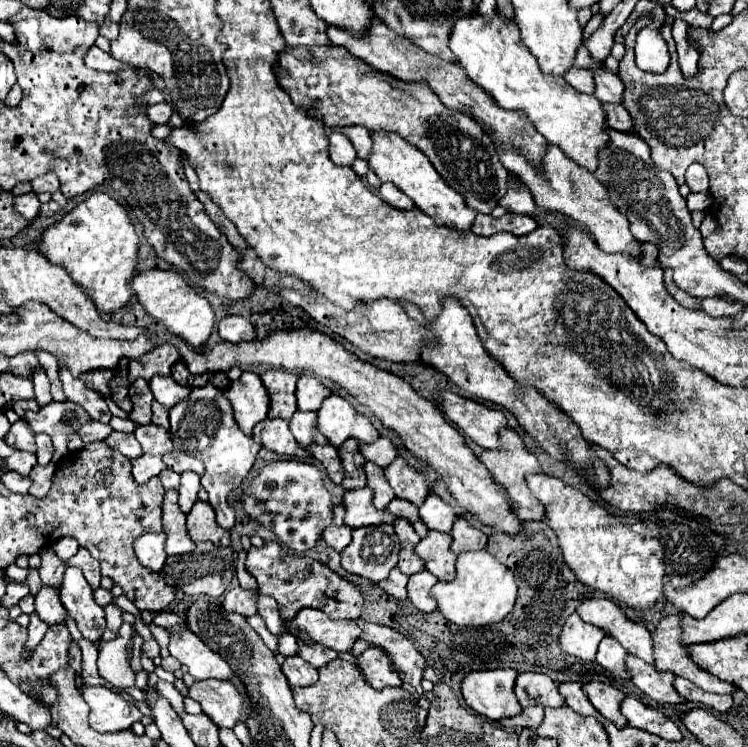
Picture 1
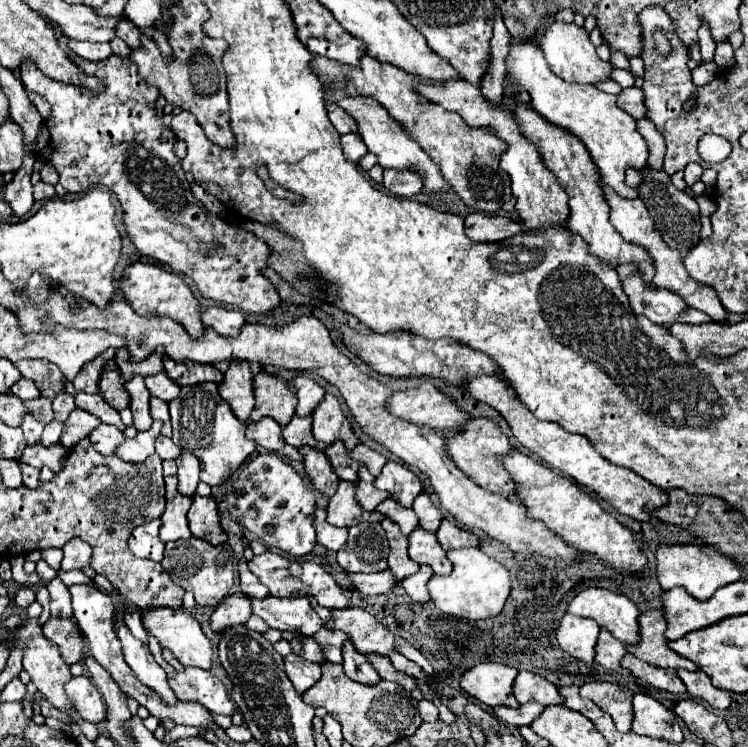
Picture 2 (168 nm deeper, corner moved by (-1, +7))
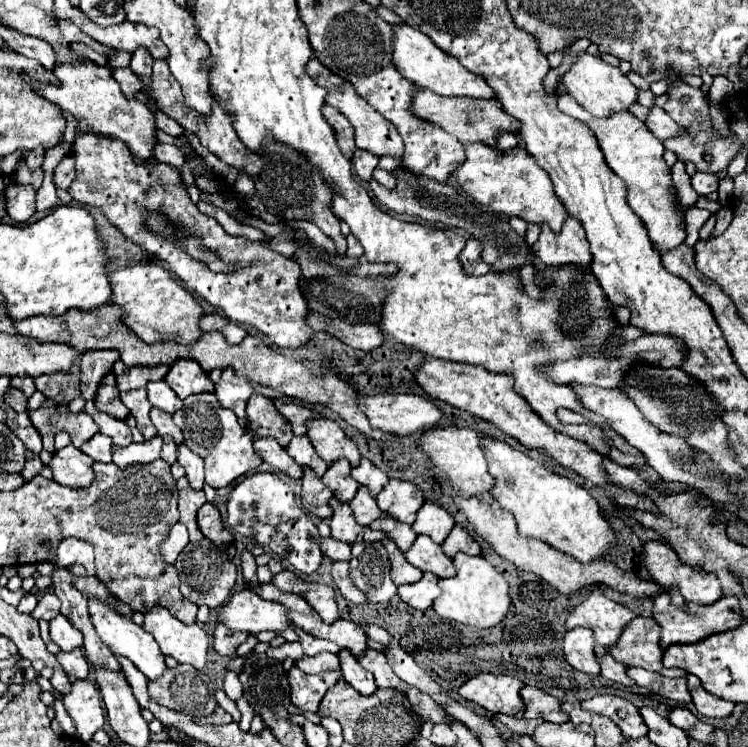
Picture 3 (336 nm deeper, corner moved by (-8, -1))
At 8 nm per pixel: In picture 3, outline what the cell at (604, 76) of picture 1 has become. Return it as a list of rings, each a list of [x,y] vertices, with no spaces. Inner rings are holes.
[[[650,107],[650,113],[646,117],[646,127],[658,137],[658,139],[668,139],[678,135],[682,129],[676,125],[676,121],[672,121],[672,117],[662,109],[662,107]]]

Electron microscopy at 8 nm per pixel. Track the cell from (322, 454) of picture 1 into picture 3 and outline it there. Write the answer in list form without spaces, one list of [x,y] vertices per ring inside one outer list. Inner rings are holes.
[[[304,467],[302,477],[302,505],[320,517],[330,517],[332,509],[328,505],[328,499],[332,499],[332,491],[324,487],[322,479],[316,475],[316,471],[310,471],[310,467]]]

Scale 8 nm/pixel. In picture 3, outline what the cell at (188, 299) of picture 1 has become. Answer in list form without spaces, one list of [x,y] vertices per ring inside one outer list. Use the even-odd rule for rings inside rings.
[[[136,265],[110,273],[112,283],[112,301],[118,303],[126,315],[124,323],[146,343],[158,339],[176,339],[184,345],[196,343],[200,339],[200,319],[204,315],[198,301],[182,285],[178,285],[168,271],[158,265]]]

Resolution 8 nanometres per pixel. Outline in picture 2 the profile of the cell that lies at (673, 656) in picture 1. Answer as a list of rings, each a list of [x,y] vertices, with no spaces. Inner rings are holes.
[[[645,611],[639,615],[639,643],[627,645],[627,651],[639,657],[645,663],[651,663],[655,667],[663,669],[689,669],[697,671],[697,665],[675,651],[669,651],[667,639],[663,637],[665,631],[665,617],[663,611]]]

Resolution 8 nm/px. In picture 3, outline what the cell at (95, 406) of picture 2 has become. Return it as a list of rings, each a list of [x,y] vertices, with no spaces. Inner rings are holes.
[[[86,401],[86,413],[98,423],[100,427],[100,433],[108,435],[114,439],[114,445],[120,445],[120,447],[126,447],[132,443],[132,435],[130,435],[130,427],[126,425],[126,421],[120,421],[108,413],[102,413],[102,411],[96,411],[96,405],[94,401]]]

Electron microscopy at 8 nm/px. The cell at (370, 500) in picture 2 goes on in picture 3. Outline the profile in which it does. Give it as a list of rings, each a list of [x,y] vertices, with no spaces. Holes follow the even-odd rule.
[[[364,485],[358,489],[356,497],[350,501],[350,507],[360,525],[370,525],[374,519],[384,517],[384,511],[380,511],[376,499],[370,495],[368,487],[364,487]]]

